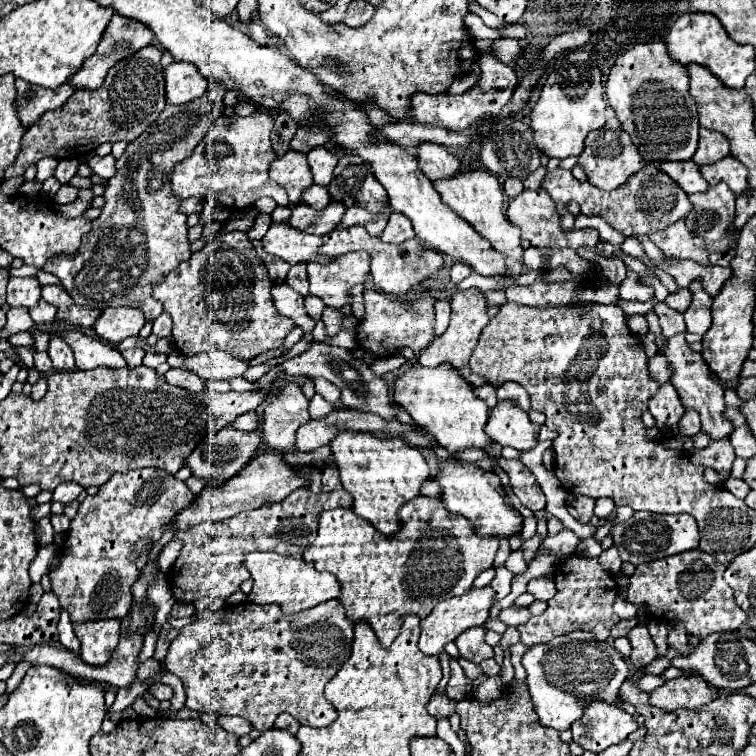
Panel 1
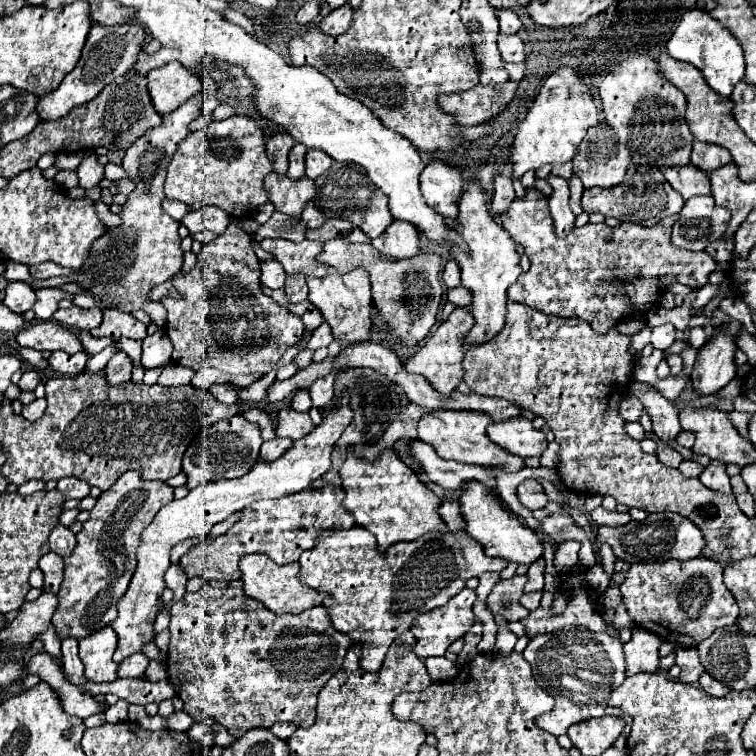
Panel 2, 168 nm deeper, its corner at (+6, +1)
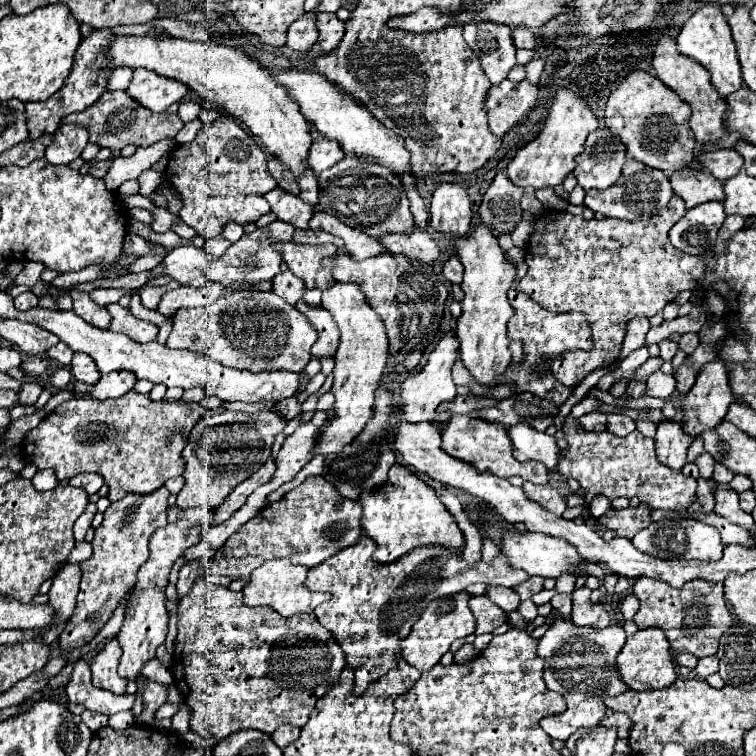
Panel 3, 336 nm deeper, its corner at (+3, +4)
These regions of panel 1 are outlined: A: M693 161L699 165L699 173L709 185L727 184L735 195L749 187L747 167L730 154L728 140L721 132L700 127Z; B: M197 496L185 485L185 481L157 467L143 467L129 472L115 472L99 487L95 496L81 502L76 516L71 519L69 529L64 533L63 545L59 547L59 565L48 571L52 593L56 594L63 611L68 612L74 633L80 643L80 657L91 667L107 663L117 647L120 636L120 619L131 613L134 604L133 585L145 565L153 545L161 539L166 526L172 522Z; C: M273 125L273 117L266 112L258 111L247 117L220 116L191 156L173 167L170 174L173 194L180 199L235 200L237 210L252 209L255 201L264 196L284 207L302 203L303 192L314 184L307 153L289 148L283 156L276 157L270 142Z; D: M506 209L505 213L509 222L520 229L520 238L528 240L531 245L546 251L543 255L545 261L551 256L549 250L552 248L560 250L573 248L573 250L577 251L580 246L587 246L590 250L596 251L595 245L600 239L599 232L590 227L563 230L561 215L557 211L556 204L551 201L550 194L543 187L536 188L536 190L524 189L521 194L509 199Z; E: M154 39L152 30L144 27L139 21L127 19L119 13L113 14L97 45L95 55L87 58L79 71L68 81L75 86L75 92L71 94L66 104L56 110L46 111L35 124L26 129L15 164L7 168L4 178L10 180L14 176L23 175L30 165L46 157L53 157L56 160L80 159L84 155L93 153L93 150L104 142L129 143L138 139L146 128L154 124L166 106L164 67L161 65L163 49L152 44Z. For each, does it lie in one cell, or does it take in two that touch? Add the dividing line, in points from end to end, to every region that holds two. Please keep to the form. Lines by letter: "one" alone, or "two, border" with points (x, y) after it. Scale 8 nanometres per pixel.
A: two, border (729, 154), (713, 162), (699, 165)
B: two, border (119, 620), (116, 618), (90, 619), (74, 625)
C: two, border (275, 156), (268, 167), (268, 174), (283, 189), (290, 204)
D: one
E: two, border (151, 44), (119, 59), (106, 72), (97, 87), (76, 89)

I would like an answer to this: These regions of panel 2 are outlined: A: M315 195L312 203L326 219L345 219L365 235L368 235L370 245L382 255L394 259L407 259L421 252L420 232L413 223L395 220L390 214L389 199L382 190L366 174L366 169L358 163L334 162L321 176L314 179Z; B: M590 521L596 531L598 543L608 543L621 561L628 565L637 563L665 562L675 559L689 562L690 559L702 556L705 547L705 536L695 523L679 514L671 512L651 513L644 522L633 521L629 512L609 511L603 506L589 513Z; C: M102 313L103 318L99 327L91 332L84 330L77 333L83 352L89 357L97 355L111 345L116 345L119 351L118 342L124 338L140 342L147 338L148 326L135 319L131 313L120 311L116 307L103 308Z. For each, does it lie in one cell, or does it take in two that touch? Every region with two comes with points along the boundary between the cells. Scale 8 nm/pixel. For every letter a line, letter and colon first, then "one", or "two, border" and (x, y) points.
A: two, border (396, 220), (393, 220), (370, 240)
B: two, border (632, 521), (616, 526), (602, 525), (595, 527)
C: two, border (89, 332), (94, 336), (111, 337), (118, 341)

